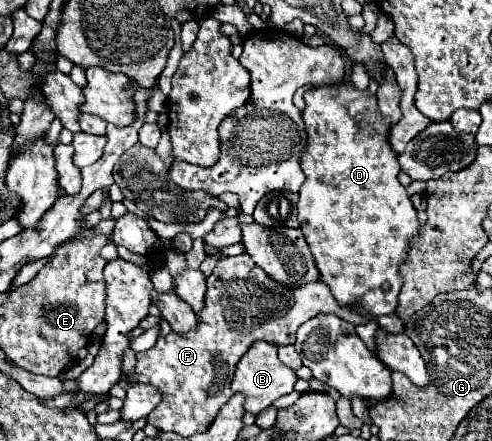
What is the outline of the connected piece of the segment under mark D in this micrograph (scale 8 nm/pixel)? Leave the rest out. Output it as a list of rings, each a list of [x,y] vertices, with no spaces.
[[[351,84],[339,88],[313,88],[305,92],[307,108],[303,120],[307,128],[307,150],[301,160],[305,182],[299,190],[299,228],[315,256],[321,280],[331,288],[337,304],[353,312],[377,320],[379,314],[393,314],[399,304],[403,276],[399,266],[409,258],[411,240],[419,236],[419,222],[415,208],[399,184],[397,154],[387,144],[389,124],[383,120],[375,96],[369,90],[357,90]]]

